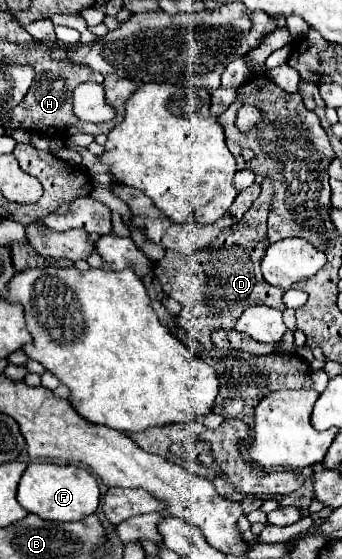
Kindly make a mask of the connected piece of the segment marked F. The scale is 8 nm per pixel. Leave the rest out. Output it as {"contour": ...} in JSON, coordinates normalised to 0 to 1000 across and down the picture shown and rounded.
{"contour":[[[94,826],[82,830],[53,866],[53,898],[70,912],[129,930],[152,930],[152,934],[246,930],[251,923],[281,916],[292,898],[292,873],[287,873],[287,859],[240,834]]]}

